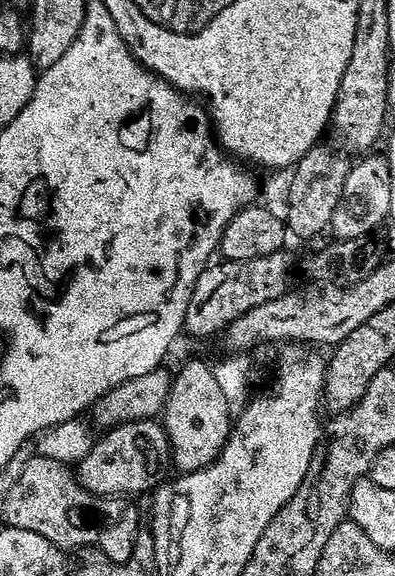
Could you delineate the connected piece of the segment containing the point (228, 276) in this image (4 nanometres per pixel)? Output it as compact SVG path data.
M288 251L241 261L220 259L209 264L208 268L202 271L202 275L198 275L194 291L190 291L190 303L186 307L183 332L189 333L192 337L223 334L228 325L234 323L234 319L238 319L246 311L289 292L288 276L291 273L292 257Z

